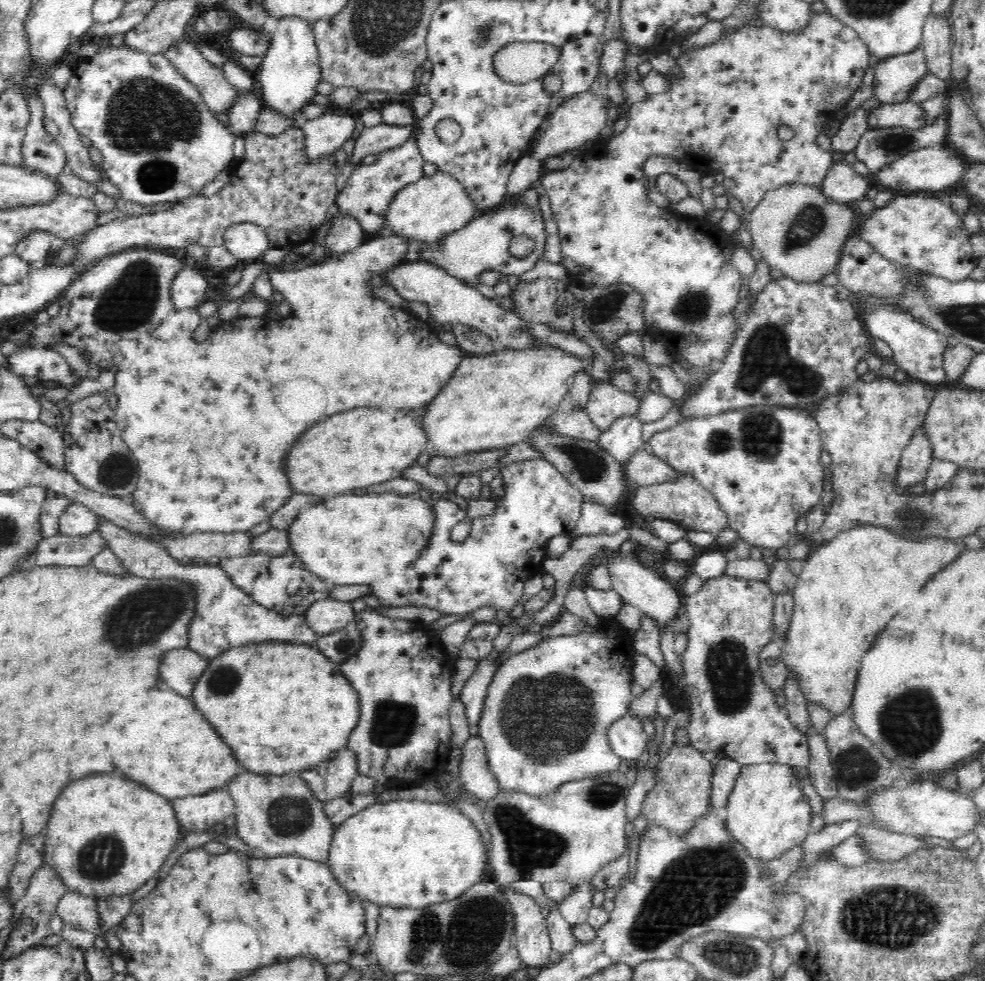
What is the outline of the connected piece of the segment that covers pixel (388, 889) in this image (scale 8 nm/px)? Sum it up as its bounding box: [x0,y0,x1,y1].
[326,799,489,909]

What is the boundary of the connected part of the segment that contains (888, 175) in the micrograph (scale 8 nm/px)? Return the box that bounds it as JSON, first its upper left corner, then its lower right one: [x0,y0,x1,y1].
[878,145,964,192]

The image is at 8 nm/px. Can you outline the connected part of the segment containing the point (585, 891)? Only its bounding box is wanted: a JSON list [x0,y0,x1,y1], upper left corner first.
[559,880,595,924]

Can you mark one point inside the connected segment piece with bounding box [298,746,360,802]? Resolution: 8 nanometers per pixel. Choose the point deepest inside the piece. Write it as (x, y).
(332, 779)

